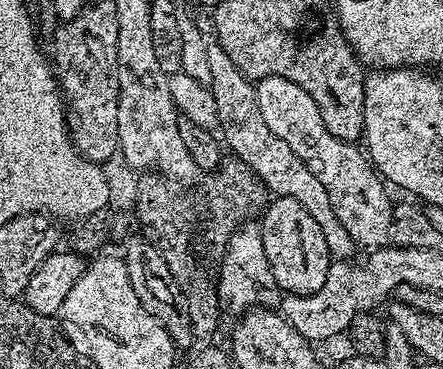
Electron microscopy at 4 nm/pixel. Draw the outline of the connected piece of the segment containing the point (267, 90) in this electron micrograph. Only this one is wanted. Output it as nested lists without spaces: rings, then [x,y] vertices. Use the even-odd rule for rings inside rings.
[[[267,76],[255,81],[255,86],[258,106],[266,126],[270,126],[270,130],[274,130],[274,134],[278,134],[278,138],[282,138],[282,142],[286,142],[286,146],[290,146],[290,150],[294,150],[294,154],[298,154],[298,158],[310,166],[318,182],[326,186],[330,206],[334,206],[338,222],[346,226],[346,234],[350,234],[361,249],[385,247],[392,234],[394,200],[388,197],[389,189],[367,155],[355,143],[334,138],[334,134],[326,130],[314,98],[310,98],[310,94],[306,94],[298,82]]]

